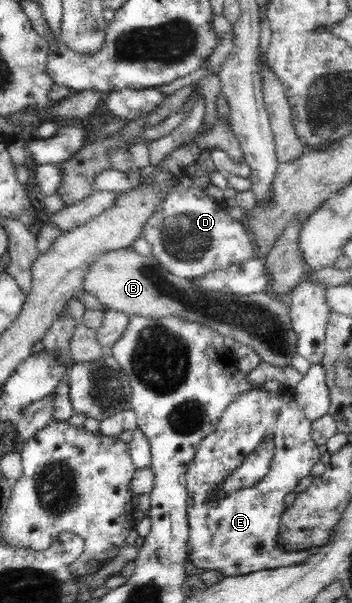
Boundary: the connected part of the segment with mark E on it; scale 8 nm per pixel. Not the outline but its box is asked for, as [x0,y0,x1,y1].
[186,390,320,578]

